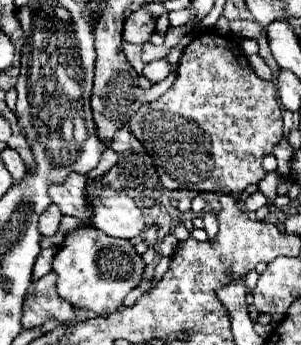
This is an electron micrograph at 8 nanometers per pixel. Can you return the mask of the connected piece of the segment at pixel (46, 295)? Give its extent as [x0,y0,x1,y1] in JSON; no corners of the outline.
[22,272,76,328]

